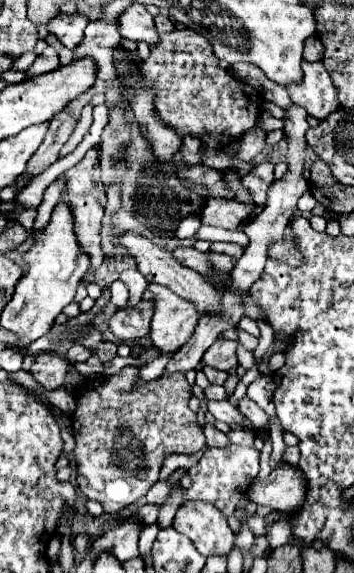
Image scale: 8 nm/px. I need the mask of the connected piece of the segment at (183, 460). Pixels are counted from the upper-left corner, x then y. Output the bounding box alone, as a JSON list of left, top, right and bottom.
[159,447,206,479]

